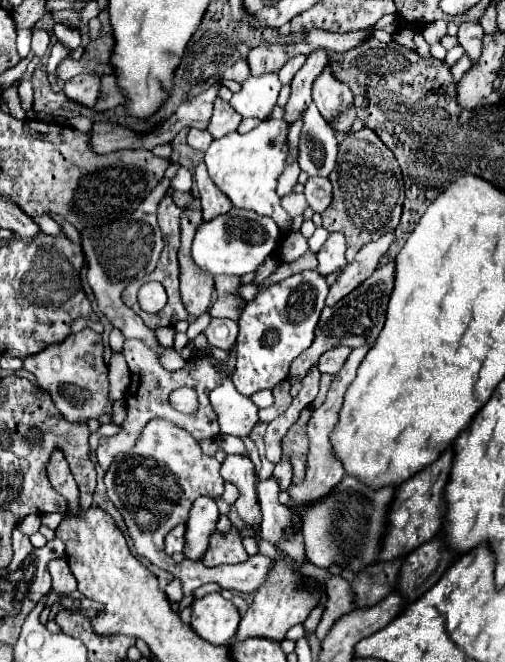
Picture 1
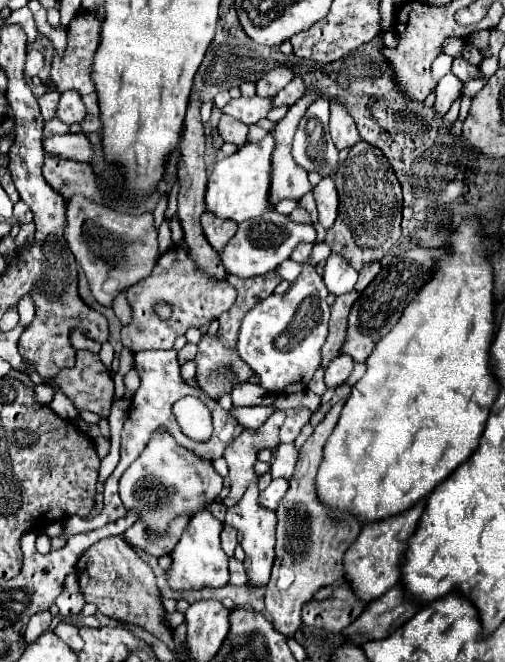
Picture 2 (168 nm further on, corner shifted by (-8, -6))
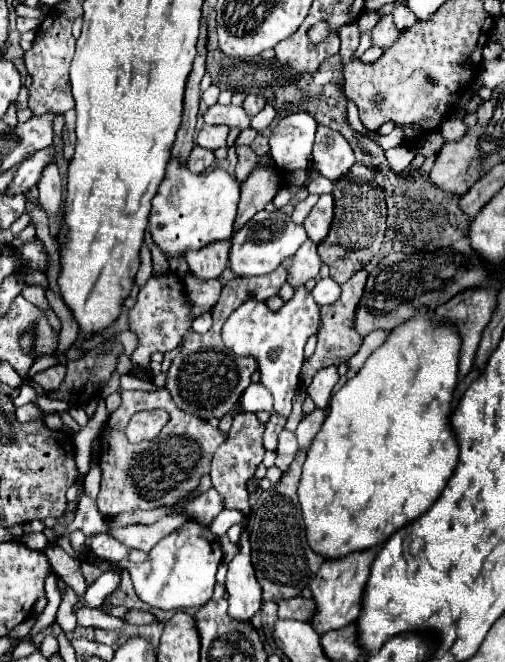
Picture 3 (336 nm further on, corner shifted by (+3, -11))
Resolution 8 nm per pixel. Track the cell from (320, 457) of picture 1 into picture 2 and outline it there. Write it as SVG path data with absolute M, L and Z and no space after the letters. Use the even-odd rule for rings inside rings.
M345 401L333 405L333 409L325 415L325 419L315 427L315 433L303 443L299 449L299 459L295 463L293 477L289 479L289 489L285 497L279 501L277 515L277 533L275 533L275 563L271 581L267 583L265 607L273 617L273 625L285 637L293 637L297 627L301 625L301 607L311 601L313 595L327 585L335 585L343 579L343 553L355 541L361 531L361 523L357 519L333 521L327 515L327 507L323 507L315 495L315 471L323 459L323 445L343 409Z

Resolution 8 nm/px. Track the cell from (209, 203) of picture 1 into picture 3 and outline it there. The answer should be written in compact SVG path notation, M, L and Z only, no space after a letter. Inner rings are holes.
M218 240L216 244L198 248L198 252L186 252L190 272L198 278L218 278L228 266L228 250L230 240Z

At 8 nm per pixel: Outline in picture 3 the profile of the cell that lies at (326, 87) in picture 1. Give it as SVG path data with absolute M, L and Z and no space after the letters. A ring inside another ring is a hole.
M318 126L312 162L322 176L330 180L338 180L348 172L348 168L356 162L356 158L352 146L340 132L328 126Z

